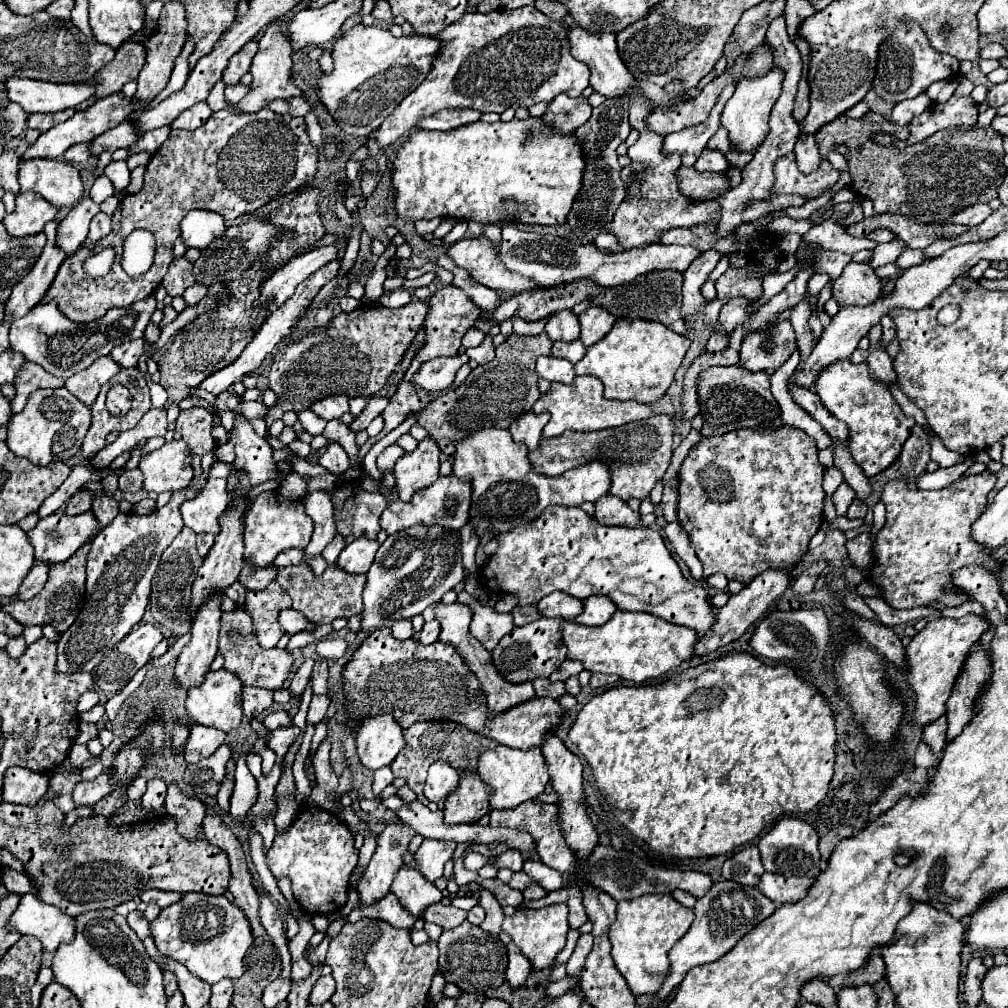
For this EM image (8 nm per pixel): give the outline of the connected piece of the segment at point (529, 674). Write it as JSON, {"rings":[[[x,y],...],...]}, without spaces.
{"rings":[[[540,618],[538,622],[508,632],[492,650],[492,662],[498,674],[512,684],[522,684],[536,678],[548,678],[552,672],[556,672],[566,660],[564,644],[560,642],[560,624],[562,618]]]}

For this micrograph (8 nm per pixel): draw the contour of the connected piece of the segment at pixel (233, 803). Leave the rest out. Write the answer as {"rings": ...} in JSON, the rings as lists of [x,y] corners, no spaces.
{"rings":[[[240,756],[236,760],[236,786],[230,798],[230,814],[234,818],[242,818],[256,804],[256,798],[258,798],[256,780],[246,766],[246,758]]]}

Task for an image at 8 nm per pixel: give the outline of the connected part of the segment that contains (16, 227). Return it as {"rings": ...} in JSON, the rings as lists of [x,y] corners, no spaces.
{"rings":[[[22,192],[16,198],[16,208],[12,214],[8,214],[2,224],[6,226],[8,234],[22,238],[22,236],[32,236],[42,232],[44,224],[50,222],[56,216],[58,208],[46,202],[40,194],[36,192]]]}

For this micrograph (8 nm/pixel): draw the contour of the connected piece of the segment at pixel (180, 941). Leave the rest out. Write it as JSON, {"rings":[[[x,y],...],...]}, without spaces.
{"rings":[[[184,894],[184,898],[160,912],[160,916],[150,924],[152,938],[156,942],[156,948],[160,954],[184,964],[194,976],[208,984],[216,984],[222,978],[240,978],[244,974],[244,956],[248,948],[252,946],[252,930],[248,926],[248,920],[236,908],[232,902],[226,900],[226,896],[208,896],[208,894]]]}

